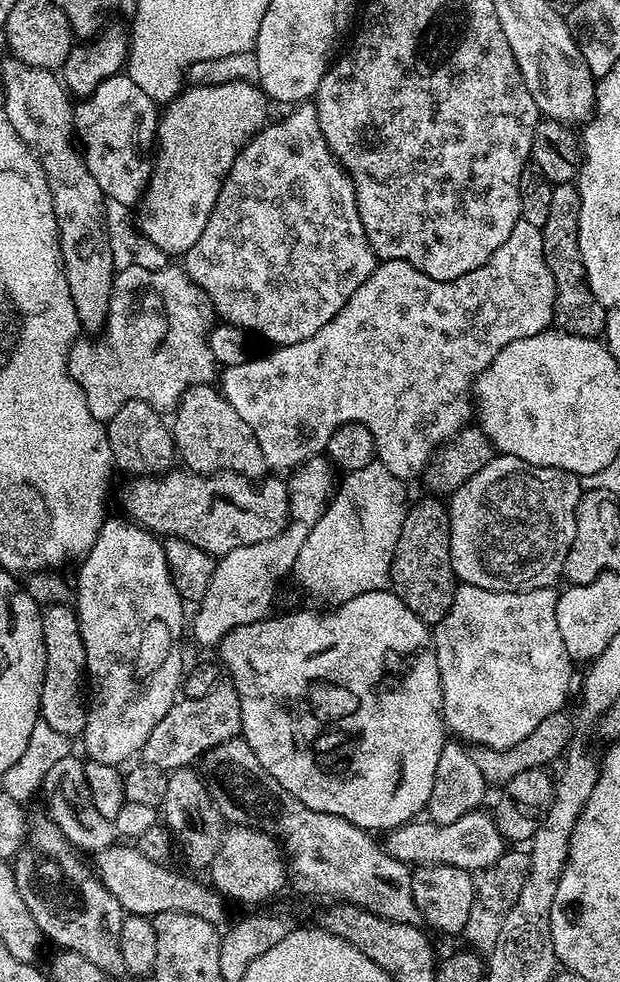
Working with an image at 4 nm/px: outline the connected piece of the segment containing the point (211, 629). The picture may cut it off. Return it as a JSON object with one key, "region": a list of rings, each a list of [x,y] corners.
{"region":[[[240,548],[220,558],[220,571],[212,573],[210,586],[197,605],[194,620],[192,624],[190,622],[190,632],[192,628],[197,642],[204,646],[215,647],[230,630],[253,624],[271,613],[274,596],[281,584],[262,563],[247,561],[243,555],[243,549]]]}

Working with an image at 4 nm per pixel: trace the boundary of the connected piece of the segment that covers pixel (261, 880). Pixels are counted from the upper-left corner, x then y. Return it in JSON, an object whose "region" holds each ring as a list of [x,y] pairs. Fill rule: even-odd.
{"region":[[[232,826],[221,839],[220,850],[210,865],[211,887],[225,901],[264,906],[268,899],[286,884],[286,856],[275,836],[259,828]]]}

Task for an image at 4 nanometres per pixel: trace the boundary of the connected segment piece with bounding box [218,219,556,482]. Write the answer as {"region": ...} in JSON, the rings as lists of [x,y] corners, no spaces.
{"region":[[[520,219],[514,226],[510,238],[494,250],[494,254],[478,270],[470,270],[470,274],[462,274],[462,278],[453,280],[435,280],[422,270],[410,266],[405,260],[380,260],[377,268],[368,279],[365,279],[358,290],[354,290],[352,297],[338,310],[338,314],[318,334],[306,338],[302,342],[293,344],[281,344],[273,347],[269,356],[260,356],[257,360],[247,358],[241,365],[230,365],[223,369],[218,384],[224,396],[234,406],[234,414],[250,426],[254,438],[258,442],[258,450],[262,450],[262,458],[266,458],[269,469],[287,468],[293,470],[304,464],[308,459],[321,455],[327,449],[330,442],[330,434],[338,430],[343,424],[361,424],[370,430],[376,447],[376,460],[384,464],[394,475],[403,482],[410,482],[416,475],[427,469],[431,459],[436,455],[441,444],[457,436],[462,429],[469,427],[471,418],[474,416],[474,400],[470,393],[473,391],[476,379],[494,362],[494,358],[510,342],[518,338],[530,338],[534,334],[545,331],[552,324],[552,307],[554,306],[554,278],[548,269],[548,263],[544,257],[544,234],[538,226],[530,226],[530,222]]]}

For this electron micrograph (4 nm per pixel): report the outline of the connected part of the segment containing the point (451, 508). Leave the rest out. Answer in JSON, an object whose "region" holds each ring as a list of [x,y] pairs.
{"region":[[[493,455],[492,461],[486,466],[482,466],[482,470],[478,470],[478,474],[474,474],[474,478],[470,478],[460,489],[453,492],[446,504],[450,518],[450,558],[452,559],[452,571],[455,572],[457,581],[494,592],[530,592],[539,588],[553,587],[556,584],[555,580],[561,579],[566,554],[574,542],[576,511],[581,495],[581,477],[575,476],[573,472],[563,472],[546,466],[534,466],[530,462],[522,462],[522,458],[513,456]]]}

